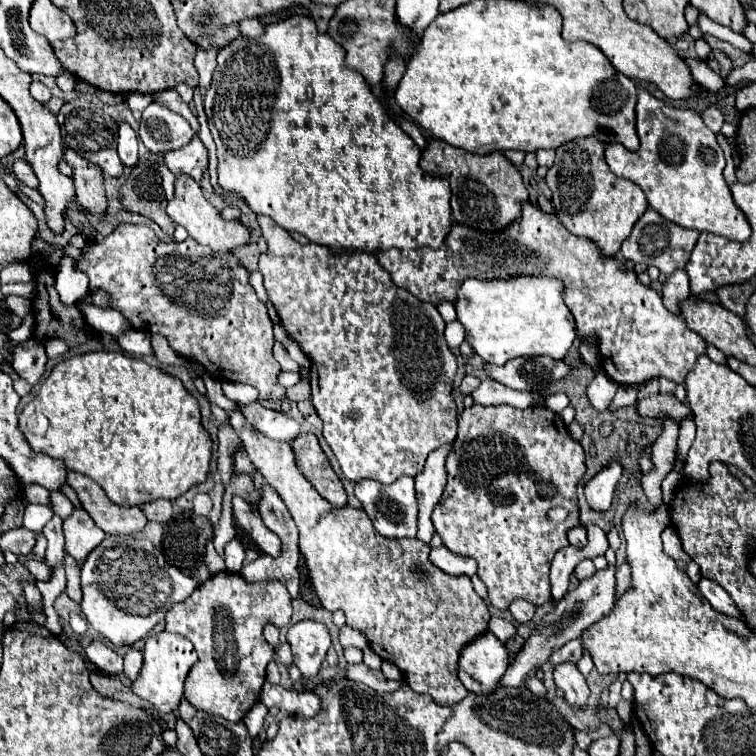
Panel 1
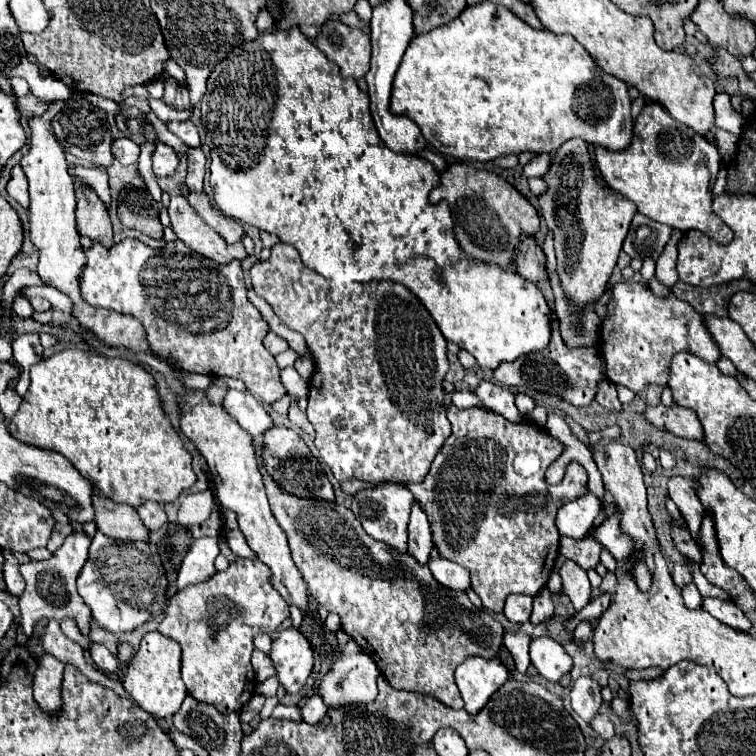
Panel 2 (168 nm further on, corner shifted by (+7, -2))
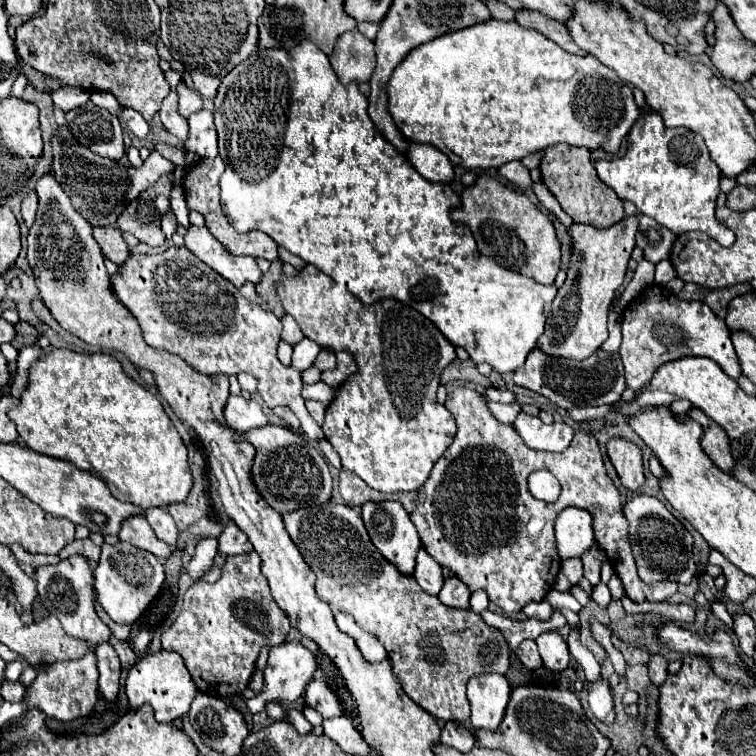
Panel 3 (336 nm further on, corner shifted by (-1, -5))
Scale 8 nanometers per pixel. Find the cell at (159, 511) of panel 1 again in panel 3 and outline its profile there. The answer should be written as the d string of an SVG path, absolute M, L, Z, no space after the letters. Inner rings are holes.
M149 509L149 511L145 513L145 519L149 521L149 525L153 527L155 535L157 535L161 541L165 541L169 547L175 547L179 531L177 531L177 527L175 527L175 521L171 519L171 515L167 515L165 509Z

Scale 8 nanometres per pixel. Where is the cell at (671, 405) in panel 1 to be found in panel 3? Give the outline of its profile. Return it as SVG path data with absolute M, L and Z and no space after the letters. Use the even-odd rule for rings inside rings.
M691 409L687 415L691 415L695 421L699 421L703 425L703 449L707 451L707 455L711 457L711 461L725 473L731 473L735 467L735 459L731 455L731 445L729 445L729 437L725 433L725 429L715 423L713 419L709 419L701 409Z

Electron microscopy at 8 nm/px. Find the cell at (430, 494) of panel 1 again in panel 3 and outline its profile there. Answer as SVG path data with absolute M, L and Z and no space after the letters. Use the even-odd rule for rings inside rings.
M419 551L417 553L417 567L415 567L415 581L421 585L423 591L427 591L429 595L439 595L441 587L443 587L443 575L441 575L441 565L435 563L435 559L431 559L427 555L427 551Z

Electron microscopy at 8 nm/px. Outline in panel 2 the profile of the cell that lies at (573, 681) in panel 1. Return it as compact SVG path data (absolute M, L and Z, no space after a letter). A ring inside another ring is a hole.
M539 636L531 642L531 664L549 682L561 680L573 668L571 656L549 636Z

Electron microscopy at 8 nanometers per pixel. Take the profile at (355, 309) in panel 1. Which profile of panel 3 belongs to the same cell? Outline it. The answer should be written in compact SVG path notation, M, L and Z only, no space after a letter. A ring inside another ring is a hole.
M307 265L297 277L283 275L283 281L277 285L277 293L287 313L299 323L303 335L323 349L349 351L359 367L359 373L351 375L339 387L337 397L331 401L325 413L325 439L339 453L343 469L359 475L371 489L383 493L417 491L429 477L435 459L447 451L455 437L455 421L435 397L439 375L455 359L455 347L441 335L439 329L435 329L431 321L411 307L395 299L363 305L355 295L351 297L345 293L335 293L333 283L335 281L323 271Z

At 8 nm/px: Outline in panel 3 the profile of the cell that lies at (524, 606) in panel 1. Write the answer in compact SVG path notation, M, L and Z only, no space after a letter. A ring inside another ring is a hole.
M543 599L543 601L539 601L539 603L529 603L529 605L523 609L523 613L525 613L527 617L535 617L535 619L539 619L539 621L547 621L547 619L553 615L553 609L551 609L551 605Z

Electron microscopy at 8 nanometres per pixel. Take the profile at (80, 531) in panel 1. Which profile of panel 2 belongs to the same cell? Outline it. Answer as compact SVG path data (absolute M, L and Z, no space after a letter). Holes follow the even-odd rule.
M71 532L65 542L61 544L61 548L43 562L23 562L21 564L21 576L25 578L25 592L19 598L19 608L21 608L21 628L25 636L33 634L33 628L39 620L47 618L47 620L63 620L63 618L75 618L77 626L81 630L81 634L89 632L89 620L91 620L91 610L87 608L87 604L83 604L83 598L77 592L77 576L83 568L83 564L87 562L87 550L89 550L91 538L85 532Z

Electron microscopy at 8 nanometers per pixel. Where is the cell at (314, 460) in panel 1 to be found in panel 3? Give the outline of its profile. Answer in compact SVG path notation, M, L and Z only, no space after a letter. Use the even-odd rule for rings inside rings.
M267 423L263 427L255 427L251 431L241 433L239 439L255 447L251 481L257 493L269 503L269 507L275 507L275 511L279 511L281 515L301 507L323 505L331 499L329 467L317 445L313 445L305 437L295 435L287 427Z

